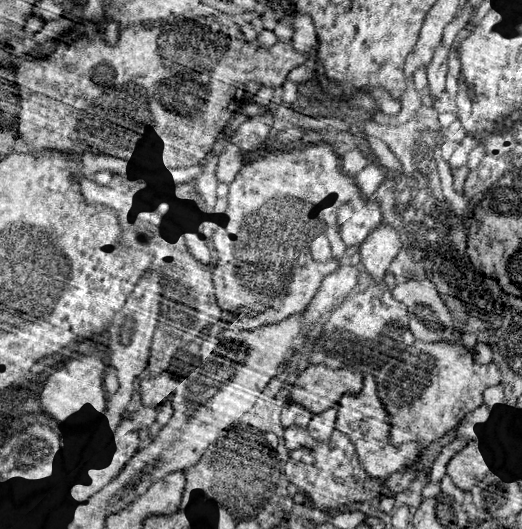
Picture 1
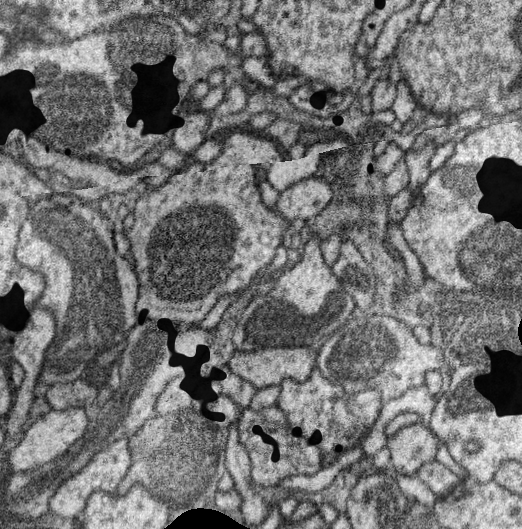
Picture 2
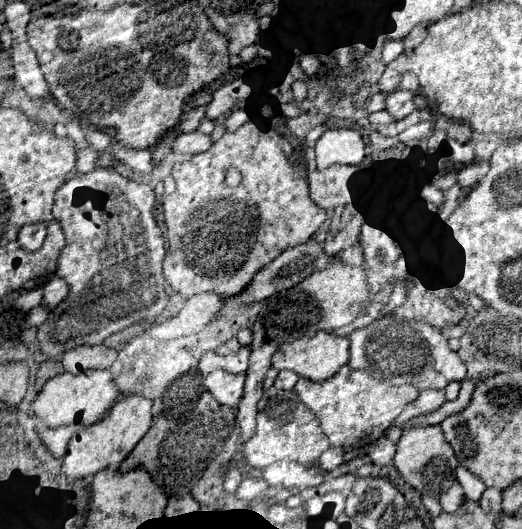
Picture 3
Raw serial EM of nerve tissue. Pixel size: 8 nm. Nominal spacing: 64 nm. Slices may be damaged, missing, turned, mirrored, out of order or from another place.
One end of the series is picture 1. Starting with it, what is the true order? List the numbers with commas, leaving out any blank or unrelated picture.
1, 2, 3

